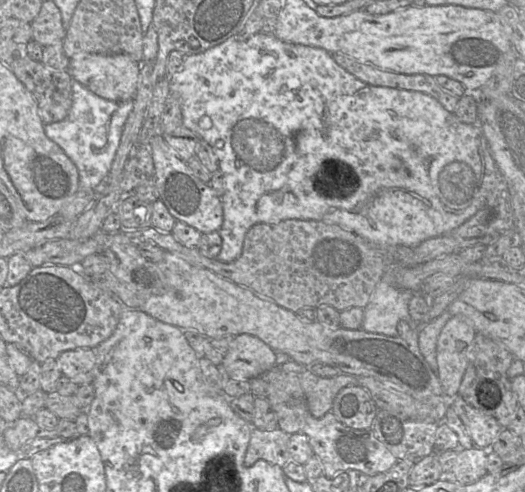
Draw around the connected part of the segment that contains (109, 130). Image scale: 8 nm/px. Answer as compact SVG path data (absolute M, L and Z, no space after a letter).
M74 80L73 86L72 86L72 106L70 108L68 116L62 121L49 123L49 124L44 125L44 132L45 132L46 136L49 139L51 139L52 141L54 141L55 143L57 143L64 150L64 152L68 155L68 157L74 162L74 164L76 165L76 167L79 171L79 189L94 190L94 191L96 191L96 195L98 196L97 190L102 186L102 184L105 182L105 180L107 179L107 177L110 173L113 161L114 161L115 156L116 156L116 152L117 152L119 144L120 144L123 127L125 125L125 122L126 122L129 114L132 111L132 108L133 108L133 101L132 100L130 100L130 101L107 100L105 98L102 98L102 97L96 95L95 93L90 91L87 87L85 87L81 83Z

